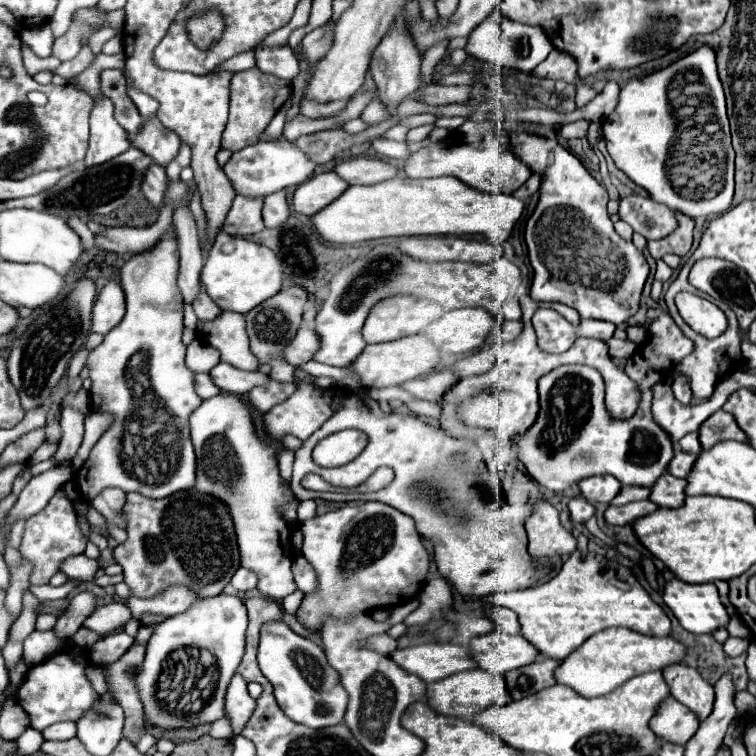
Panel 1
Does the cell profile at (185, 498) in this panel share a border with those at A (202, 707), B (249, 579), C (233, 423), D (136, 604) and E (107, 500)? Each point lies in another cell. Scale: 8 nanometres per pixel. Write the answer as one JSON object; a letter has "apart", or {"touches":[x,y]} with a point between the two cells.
{"A":{"touches":[213,595]},"B":{"touches":[233,575]},"C":{"touches":[228,514]},"D":{"touches":[166,587]},"E":{"touches":[125,511]}}

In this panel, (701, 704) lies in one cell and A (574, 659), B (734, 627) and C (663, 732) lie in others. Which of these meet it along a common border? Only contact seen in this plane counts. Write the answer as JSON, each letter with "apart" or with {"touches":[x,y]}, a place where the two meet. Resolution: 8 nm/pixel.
{"A":{"touches":[670,664]},"B":"apart","C":{"touches":[686,706]}}

